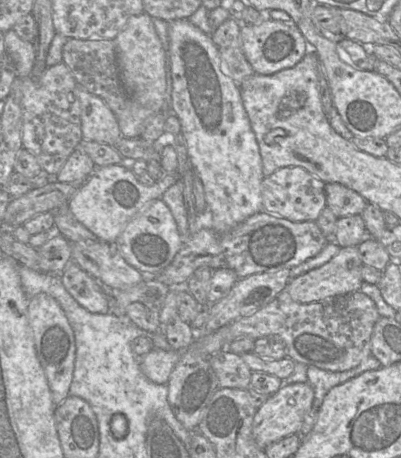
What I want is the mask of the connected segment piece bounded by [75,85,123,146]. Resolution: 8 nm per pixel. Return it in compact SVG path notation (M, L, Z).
M77 85L75 96L80 106L82 138L113 146L123 137L114 113L98 96Z

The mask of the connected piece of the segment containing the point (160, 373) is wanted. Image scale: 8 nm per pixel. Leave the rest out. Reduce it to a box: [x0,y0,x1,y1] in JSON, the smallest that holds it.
[140,348,182,384]

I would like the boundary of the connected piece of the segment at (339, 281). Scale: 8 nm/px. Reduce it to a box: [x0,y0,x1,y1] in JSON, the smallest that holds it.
[285,246,364,303]

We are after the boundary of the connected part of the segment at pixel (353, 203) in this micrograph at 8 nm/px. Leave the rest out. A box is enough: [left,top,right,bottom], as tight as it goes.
[325,183,367,218]

